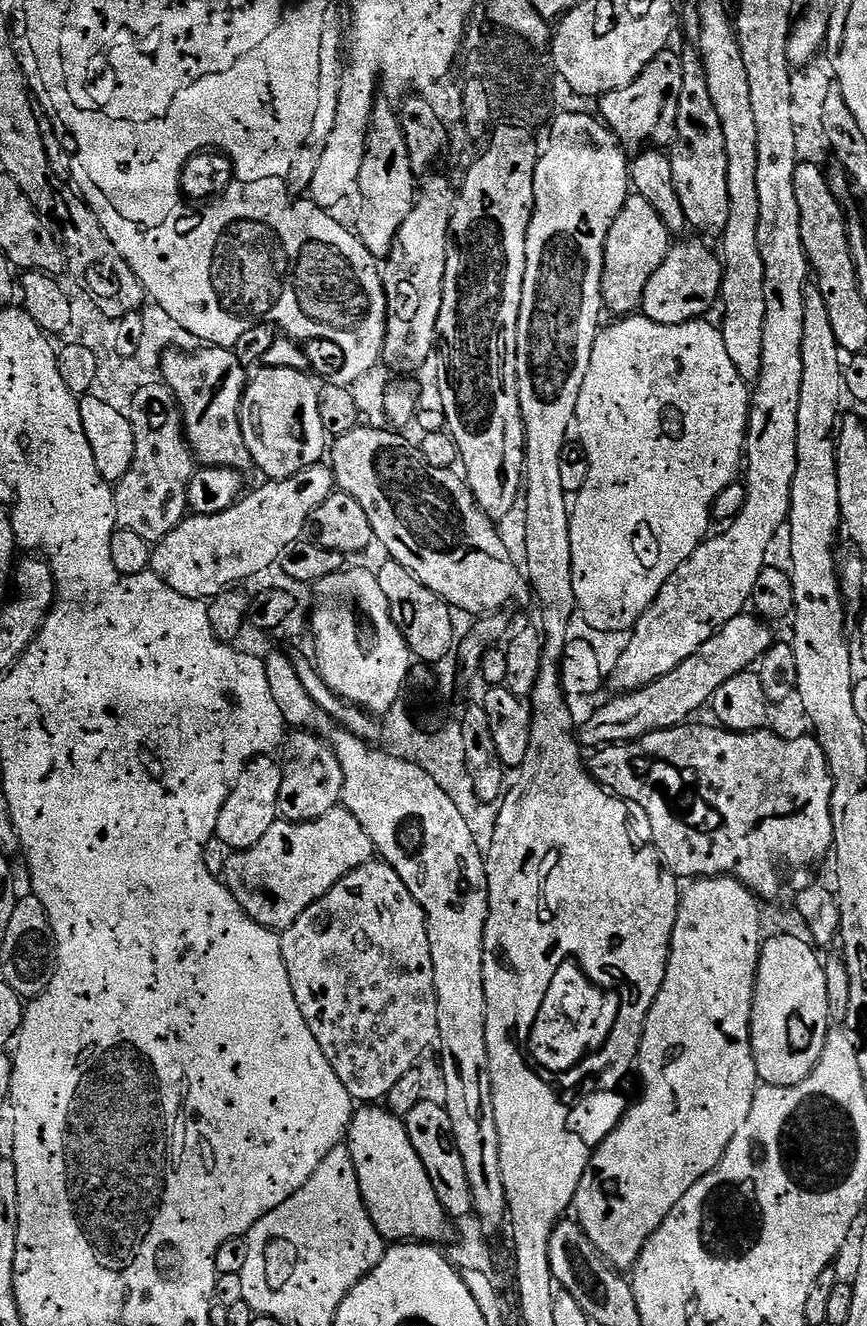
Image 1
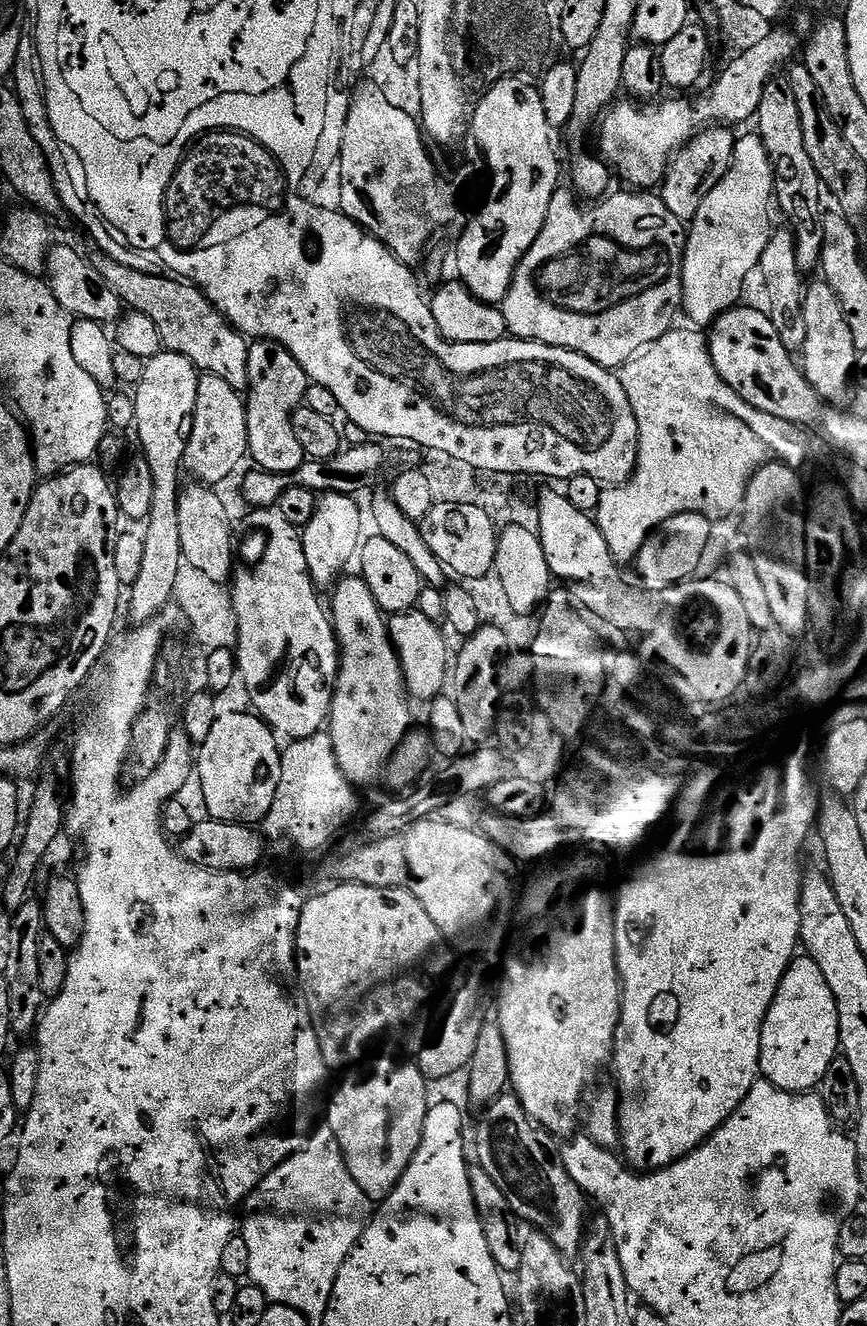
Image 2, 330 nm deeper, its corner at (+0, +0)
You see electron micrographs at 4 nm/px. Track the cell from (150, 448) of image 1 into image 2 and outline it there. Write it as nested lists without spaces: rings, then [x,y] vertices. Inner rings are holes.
[[[201,375],[198,382],[198,402],[190,421],[190,427],[186,435],[186,454],[184,455],[184,468],[199,483],[205,486],[220,486],[224,479],[239,466],[248,456],[248,435],[246,434],[246,410],[244,409],[246,400],[241,393],[234,390],[234,386],[222,382],[222,378]]]

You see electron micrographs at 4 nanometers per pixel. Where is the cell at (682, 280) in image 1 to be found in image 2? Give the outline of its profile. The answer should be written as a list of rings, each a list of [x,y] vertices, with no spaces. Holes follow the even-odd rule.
[[[759,135],[740,136],[732,151],[732,164],[728,172],[706,194],[698,214],[693,216],[687,229],[688,241],[684,247],[683,315],[689,316],[696,326],[711,325],[723,312],[741,303],[744,283],[748,275],[760,266],[762,250],[766,250],[768,228],[768,203],[772,204],[773,171],[771,158]]]

